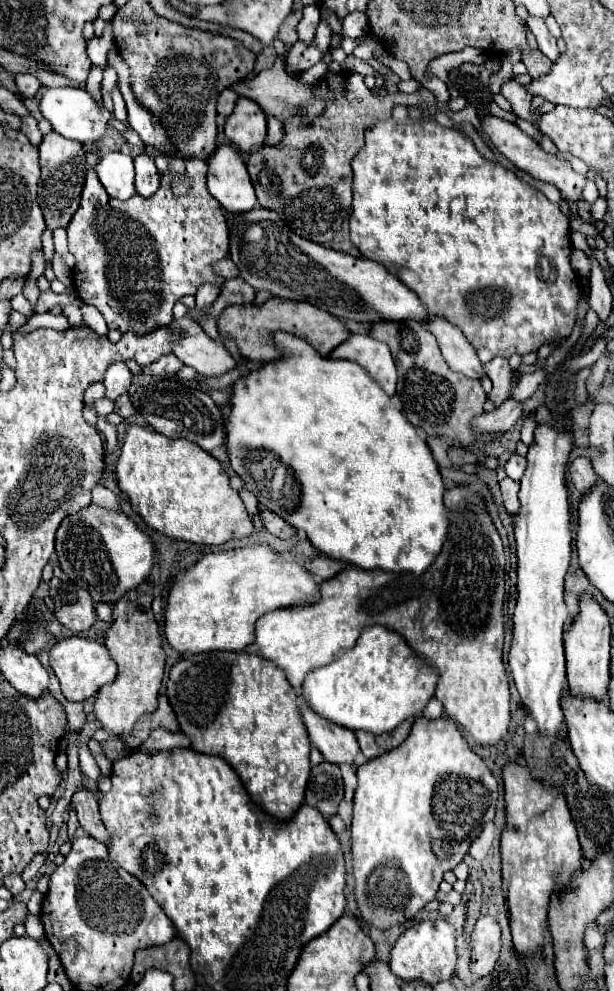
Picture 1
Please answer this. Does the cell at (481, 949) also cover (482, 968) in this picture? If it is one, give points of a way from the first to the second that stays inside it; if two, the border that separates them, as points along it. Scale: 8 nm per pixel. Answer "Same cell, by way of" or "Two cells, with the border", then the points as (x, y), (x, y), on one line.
Same cell, by way of (485, 958)

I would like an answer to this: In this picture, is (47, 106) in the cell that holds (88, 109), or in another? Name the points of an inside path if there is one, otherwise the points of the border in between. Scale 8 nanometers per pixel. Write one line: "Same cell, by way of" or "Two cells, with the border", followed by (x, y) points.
Same cell, by way of (70, 107)

